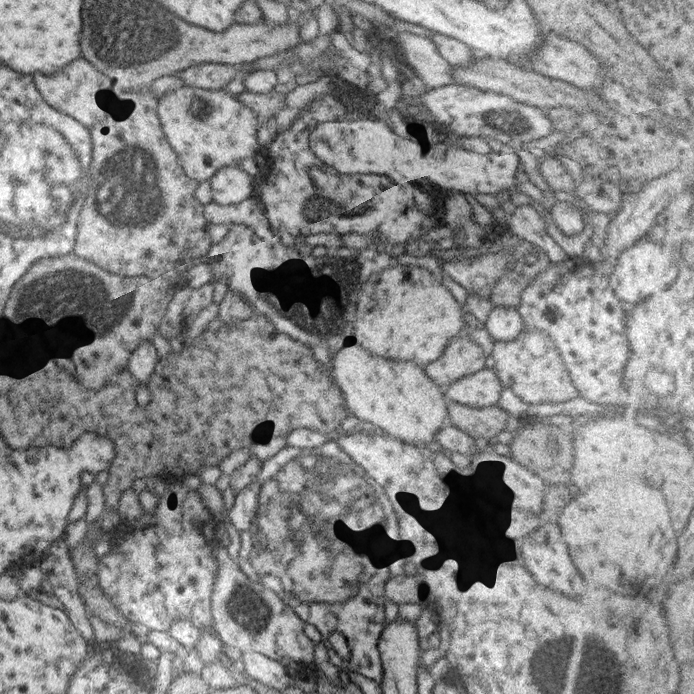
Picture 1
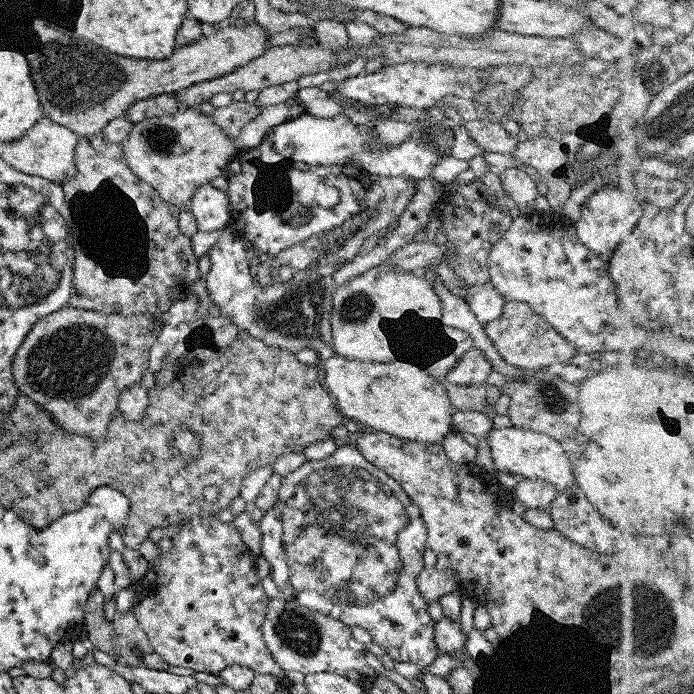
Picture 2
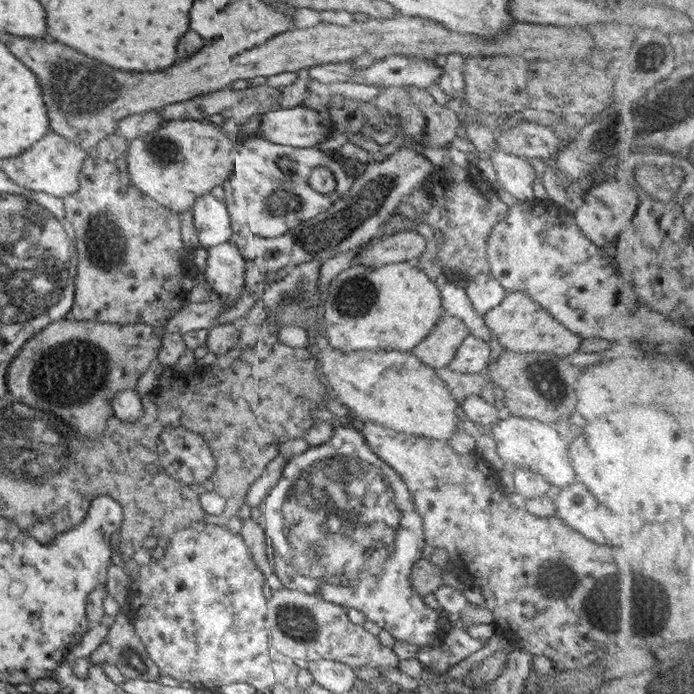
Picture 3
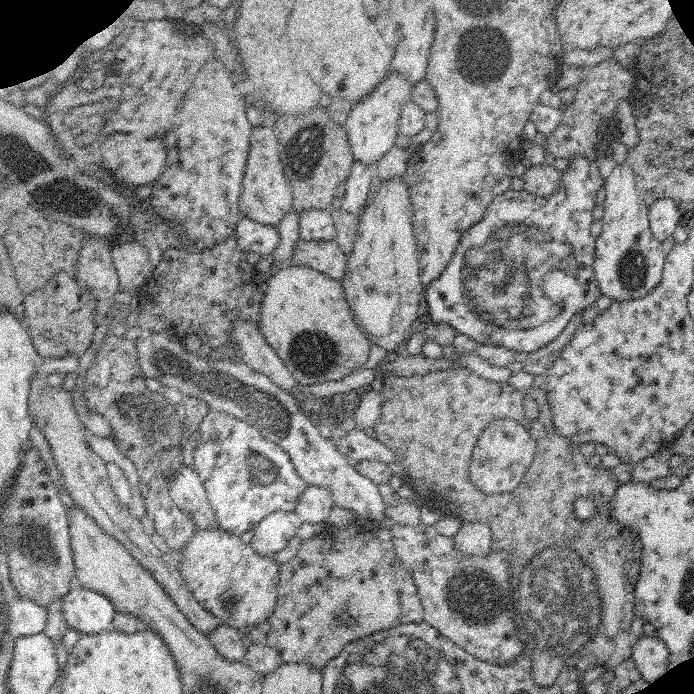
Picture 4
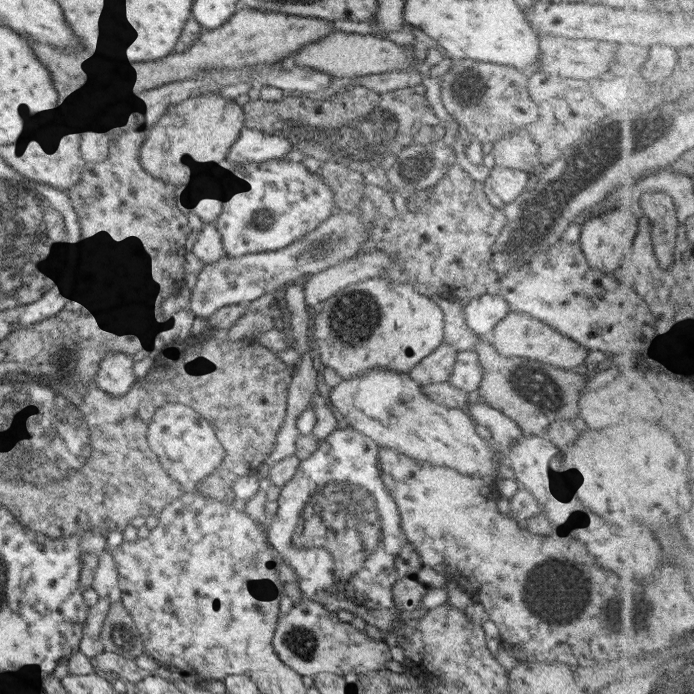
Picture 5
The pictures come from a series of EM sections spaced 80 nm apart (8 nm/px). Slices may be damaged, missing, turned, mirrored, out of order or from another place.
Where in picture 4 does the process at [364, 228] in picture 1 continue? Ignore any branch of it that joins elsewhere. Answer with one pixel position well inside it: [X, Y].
[246, 478]

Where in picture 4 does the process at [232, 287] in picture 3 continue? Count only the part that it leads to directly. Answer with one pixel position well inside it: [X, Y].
[314, 505]

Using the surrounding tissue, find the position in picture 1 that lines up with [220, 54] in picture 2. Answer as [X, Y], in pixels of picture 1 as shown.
[275, 38]

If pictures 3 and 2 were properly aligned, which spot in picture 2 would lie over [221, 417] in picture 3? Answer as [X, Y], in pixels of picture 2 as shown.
[220, 404]

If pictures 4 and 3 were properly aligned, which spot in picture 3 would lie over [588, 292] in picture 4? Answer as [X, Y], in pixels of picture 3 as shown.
[296, 576]

